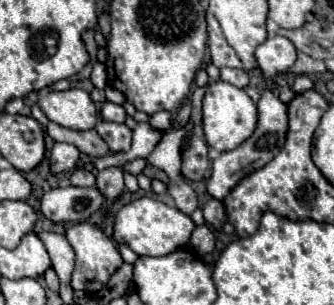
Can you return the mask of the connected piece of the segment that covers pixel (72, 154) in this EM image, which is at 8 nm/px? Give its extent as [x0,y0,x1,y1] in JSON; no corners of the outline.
[50,143,80,175]

